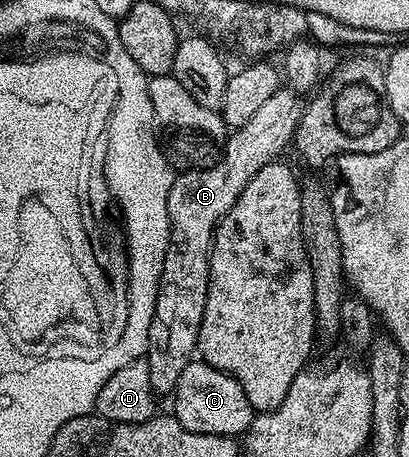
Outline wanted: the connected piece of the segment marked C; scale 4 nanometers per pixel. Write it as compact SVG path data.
M201 358L191 359L190 364L184 366L184 374L180 374L172 399L172 415L178 419L180 426L200 434L241 437L250 431L250 423L256 415L236 378L216 370Z

